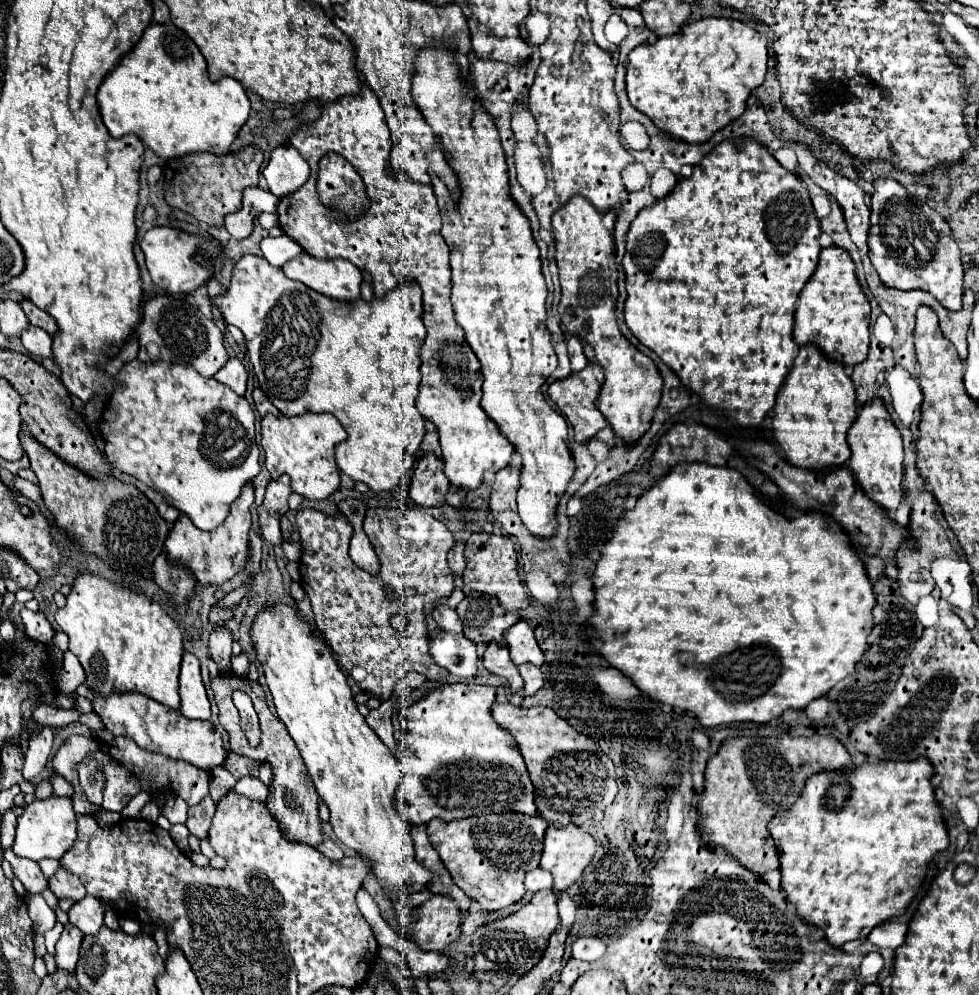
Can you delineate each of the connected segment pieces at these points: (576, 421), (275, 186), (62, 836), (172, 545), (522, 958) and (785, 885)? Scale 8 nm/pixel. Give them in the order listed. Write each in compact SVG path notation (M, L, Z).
M587 365L583 371L579 373L571 373L565 379L553 381L549 385L549 397L551 401L557 405L557 409L569 419L569 423L575 429L575 441L579 443L587 443L589 439L593 439L603 427L607 427L607 419L603 419L603 415L599 413L599 409L595 407L595 399L599 395L599 387L603 381L603 369L599 369L597 365Z
M291 145L277 147L271 153L267 167L263 169L267 187L277 199L291 195L293 191L299 191L309 179L309 173L311 171L307 161Z
M51 795L49 799L37 799L29 807L25 807L17 823L17 837L13 843L13 851L19 857L27 857L33 861L41 861L45 857L61 859L63 853L73 845L75 837L77 837L77 815L73 811L71 797Z
M247 483L239 495L239 499L235 499L235 503L231 505L231 511L227 515L227 519L215 527L213 531L199 531L189 519L187 515L181 515L169 535L167 535L167 553L169 559L173 563L183 563L185 567L191 567L191 571L195 573L197 581L201 585L221 585L225 581L229 581L235 573L241 573L245 569L247 563L247 547L249 547L249 527L251 527L251 513L249 507L255 501L255 489L251 483Z
M551 889L537 891L537 893L533 893L531 901L527 905L523 905L519 911L515 911L503 919L479 925L475 929L475 933L471 935L473 955L485 957L485 965L481 969L487 969L487 971L499 969L499 971L523 975L525 971L535 967L535 963L539 963L539 959L547 947L547 939L557 929L557 925L559 925L559 915L557 915L555 893Z
M915 759L915 761L907 761L907 763L863 763L859 767L847 767L843 771L821 771L819 775L811 775L799 795L799 799L795 801L795 805L779 815L775 815L769 821L769 833L775 841L775 847L779 851L779 859L781 859L781 889L785 891L785 899L787 903L795 905L795 913L801 921L811 923L819 929L823 929L827 943L831 943L833 947L843 947L847 941L855 941L855 939L865 939L873 927L899 917L905 907L911 903L911 899L915 897L915 893L921 887L923 875L927 871L927 863L933 859L935 853L943 851L949 845L947 839L947 827L945 821L941 819L941 811L939 805L935 801L935 793L933 793L933 785L931 785L931 763L927 763L927 759Z

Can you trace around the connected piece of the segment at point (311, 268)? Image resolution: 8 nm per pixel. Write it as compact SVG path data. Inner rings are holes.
M301 251L283 265L289 279L301 281L317 293L339 301L355 301L359 297L361 271L347 259L315 259Z

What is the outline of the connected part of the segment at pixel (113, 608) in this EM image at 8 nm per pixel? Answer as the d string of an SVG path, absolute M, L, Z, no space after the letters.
M81 573L73 579L71 593L65 597L65 607L57 609L55 621L69 635L69 651L81 661L87 679L85 685L99 691L99 695L109 695L113 689L139 691L159 703L179 709L179 667L183 655L183 641L177 623L171 615L147 595L131 591L119 583L111 583L93 573Z

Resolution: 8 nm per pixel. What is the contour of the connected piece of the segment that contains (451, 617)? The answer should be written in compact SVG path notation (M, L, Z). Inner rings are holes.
M447 603L435 605L431 615L433 615L433 619L437 621L437 625L441 629L451 631L451 633L461 633L461 619L459 619L459 615Z

